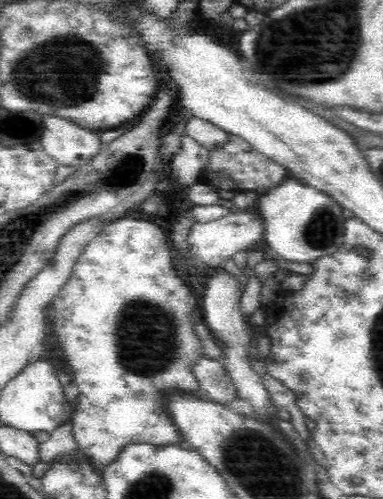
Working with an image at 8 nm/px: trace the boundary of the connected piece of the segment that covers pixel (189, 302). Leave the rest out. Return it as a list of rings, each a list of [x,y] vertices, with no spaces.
[[[123,216],[113,220],[87,243],[71,276],[51,302],[57,312],[53,330],[59,334],[67,368],[73,372],[72,383],[80,392],[71,418],[77,452],[103,468],[115,460],[123,447],[133,443],[185,445],[164,402],[173,391],[204,395],[191,369],[203,356],[201,341],[191,328],[193,318],[189,318],[197,310],[197,298],[173,268],[173,248],[169,248],[165,232],[145,220]]]

